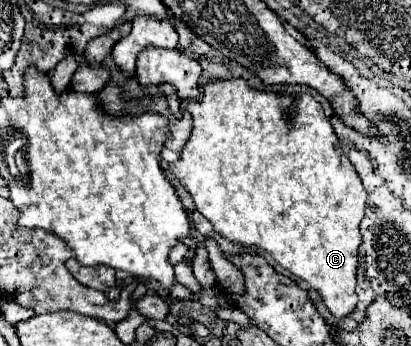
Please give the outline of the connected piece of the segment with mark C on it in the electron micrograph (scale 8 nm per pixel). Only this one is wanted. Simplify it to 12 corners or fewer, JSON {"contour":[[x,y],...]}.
{"contour":[[210,78],[170,170],[356,308],[366,192],[320,102]]}

